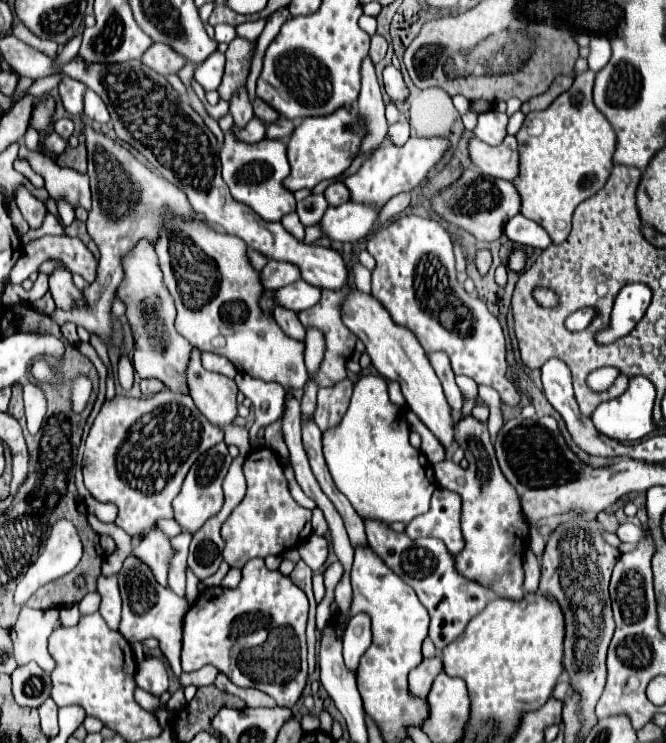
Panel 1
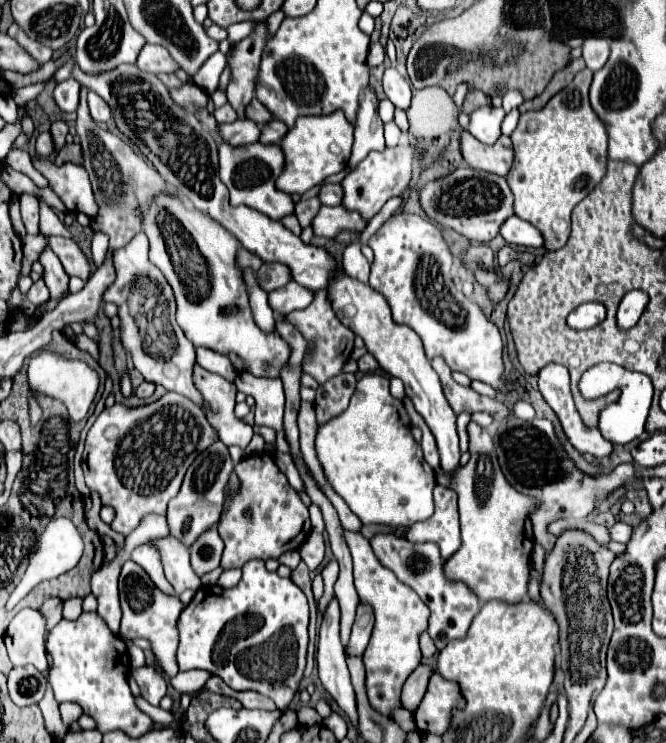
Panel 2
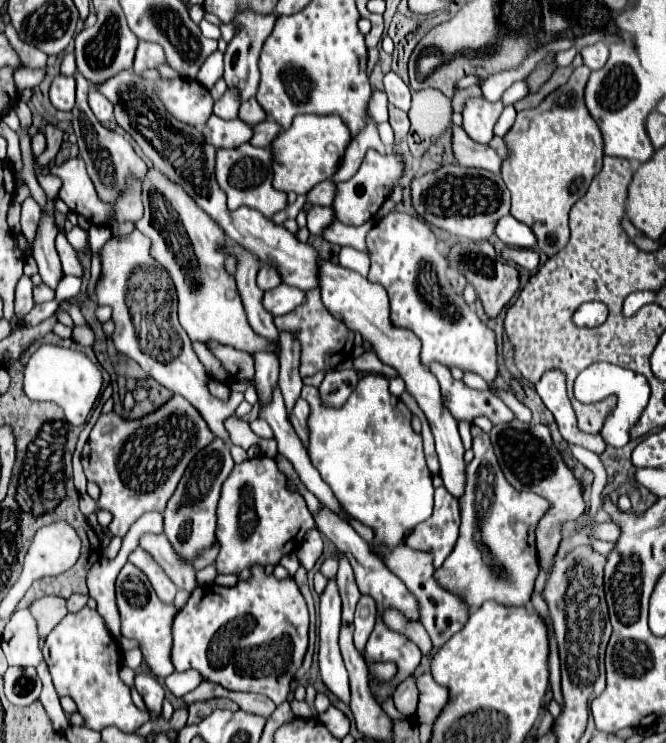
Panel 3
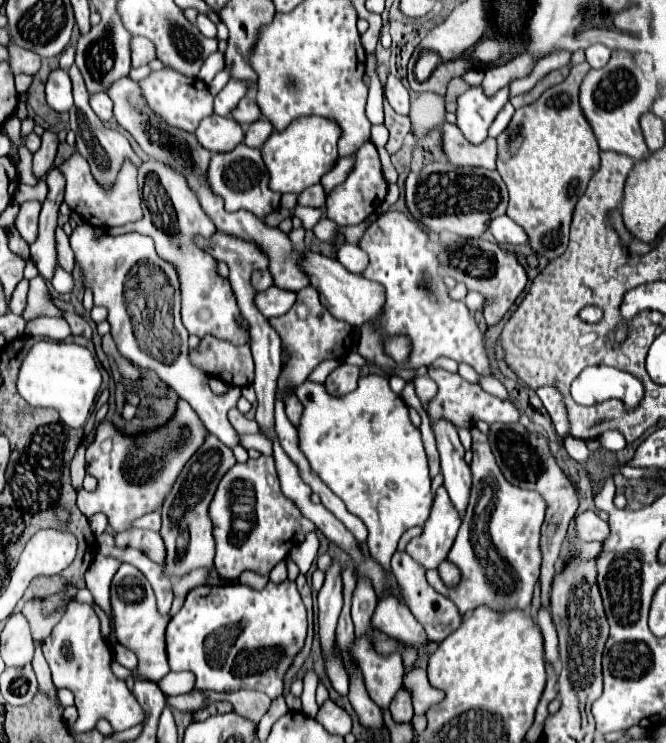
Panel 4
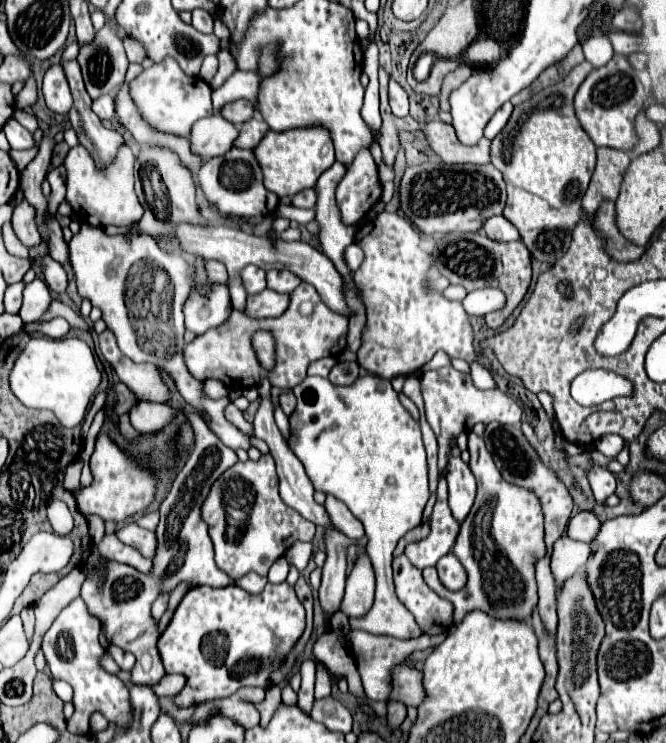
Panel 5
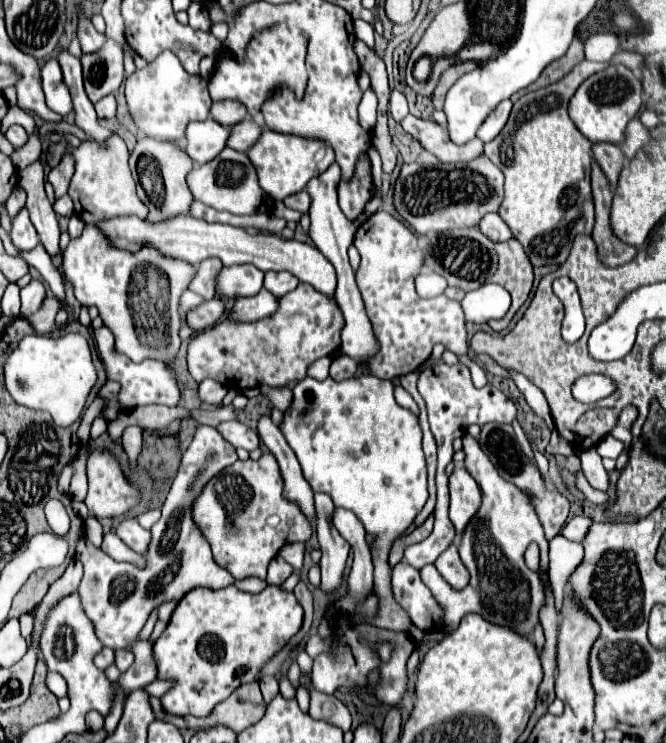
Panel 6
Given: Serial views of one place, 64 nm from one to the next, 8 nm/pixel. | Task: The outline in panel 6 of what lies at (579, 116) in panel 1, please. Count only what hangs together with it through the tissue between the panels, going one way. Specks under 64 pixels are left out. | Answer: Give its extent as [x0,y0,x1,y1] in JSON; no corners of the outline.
[484,60,612,266]

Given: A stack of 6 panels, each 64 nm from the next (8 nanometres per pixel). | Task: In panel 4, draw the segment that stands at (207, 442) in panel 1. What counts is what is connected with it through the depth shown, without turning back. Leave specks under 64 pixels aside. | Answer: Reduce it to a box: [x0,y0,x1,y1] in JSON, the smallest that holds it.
[78,400,208,532]

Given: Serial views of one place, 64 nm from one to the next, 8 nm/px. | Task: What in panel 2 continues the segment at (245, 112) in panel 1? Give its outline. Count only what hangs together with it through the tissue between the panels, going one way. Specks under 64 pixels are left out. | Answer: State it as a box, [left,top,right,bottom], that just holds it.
[226,22,268,118]

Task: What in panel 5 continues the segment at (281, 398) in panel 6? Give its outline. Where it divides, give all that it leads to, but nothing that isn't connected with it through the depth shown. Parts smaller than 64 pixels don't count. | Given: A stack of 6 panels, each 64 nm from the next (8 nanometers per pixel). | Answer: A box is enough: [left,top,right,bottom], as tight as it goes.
[278,390,296,416]

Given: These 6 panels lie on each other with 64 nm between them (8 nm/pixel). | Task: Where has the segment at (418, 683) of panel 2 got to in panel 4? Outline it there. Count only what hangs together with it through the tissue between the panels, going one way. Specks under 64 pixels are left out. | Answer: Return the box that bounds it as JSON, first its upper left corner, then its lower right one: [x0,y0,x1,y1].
[390,688,412,722]

